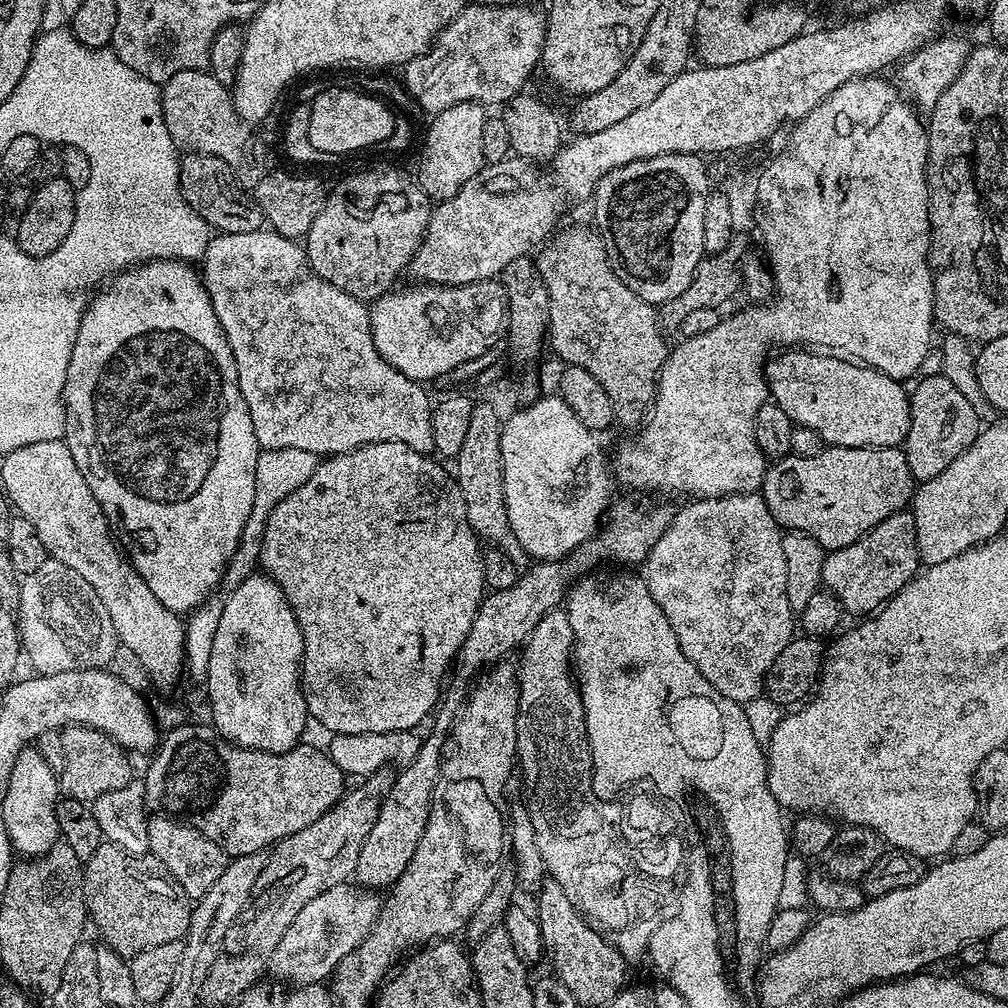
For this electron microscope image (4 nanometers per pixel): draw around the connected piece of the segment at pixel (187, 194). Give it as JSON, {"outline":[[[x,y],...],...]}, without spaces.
{"outline":[[[199,152],[187,153],[180,161],[180,193],[209,228],[223,234],[246,234],[258,232],[265,227],[266,221],[255,199],[236,179],[236,173],[222,158],[201,156]]]}

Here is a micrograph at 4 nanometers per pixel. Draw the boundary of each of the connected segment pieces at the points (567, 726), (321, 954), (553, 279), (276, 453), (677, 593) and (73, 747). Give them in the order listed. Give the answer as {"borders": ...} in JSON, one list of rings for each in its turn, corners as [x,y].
{"borders":[[[[553,610],[547,612],[538,622],[538,626],[532,628],[532,633],[528,635],[528,639],[519,653],[519,656],[521,655],[520,660],[518,659],[520,701],[518,702],[518,722],[516,723],[516,755],[519,760],[519,771],[520,768],[524,771],[524,797],[522,797],[522,800],[530,814],[530,822],[534,822],[538,854],[542,854],[545,873],[547,873],[551,880],[558,882],[558,886],[562,886],[562,890],[566,890],[566,898],[570,898],[570,902],[579,910],[580,915],[608,943],[616,947],[624,955],[625,960],[635,962],[639,956],[643,957],[647,953],[648,943],[652,936],[656,935],[656,931],[652,928],[656,918],[656,899],[652,896],[652,892],[648,892],[648,884],[644,884],[644,880],[640,880],[640,876],[636,876],[636,873],[632,872],[631,868],[628,868],[628,864],[624,864],[624,856],[620,856],[619,850],[616,849],[614,829],[611,826],[612,819],[609,817],[606,809],[602,807],[602,802],[598,802],[598,798],[594,798],[594,790],[592,789],[592,755],[590,754],[590,742],[586,734],[584,703],[580,697],[580,689],[574,679],[574,665],[572,663],[572,643],[575,641],[574,630],[570,630],[570,618],[567,611]]],[[[352,882],[322,890],[318,898],[302,906],[294,922],[290,922],[286,934],[282,934],[274,949],[274,958],[270,958],[268,963],[268,972],[276,975],[273,977],[277,981],[291,982],[296,986],[327,981],[342,958],[356,949],[366,934],[370,934],[380,913],[381,903],[381,897],[375,891],[361,888]]],[[[584,228],[557,231],[550,240],[552,248],[541,247],[535,257],[536,268],[550,298],[546,340],[564,359],[565,365],[582,366],[582,370],[588,371],[602,385],[602,390],[610,397],[610,406],[614,406],[615,423],[635,429],[645,423],[646,413],[656,399],[656,380],[668,357],[670,344],[664,341],[665,333],[660,327],[657,309],[638,298],[638,294],[614,274],[599,231],[591,231]]],[[[266,448],[258,458],[258,466],[254,474],[254,506],[250,510],[250,518],[246,518],[246,526],[242,530],[242,538],[238,542],[238,550],[230,558],[227,568],[224,570],[222,581],[225,589],[237,588],[242,582],[246,582],[248,576],[257,571],[262,550],[262,538],[266,530],[268,515],[286,498],[286,494],[294,494],[298,486],[310,482],[310,474],[318,458],[310,454],[310,450],[294,450],[293,448]]],[[[743,492],[737,496],[719,496],[709,500],[693,499],[685,508],[675,509],[670,526],[658,542],[654,542],[654,550],[644,560],[642,575],[654,602],[666,614],[666,622],[670,622],[670,630],[674,630],[674,638],[678,638],[678,646],[694,666],[698,666],[698,674],[718,690],[718,694],[726,694],[736,704],[749,704],[754,698],[762,695],[764,690],[764,679],[774,666],[774,658],[786,650],[786,646],[794,638],[794,613],[790,606],[790,598],[786,594],[786,558],[782,558],[782,529],[776,523],[775,518],[770,514],[763,495],[755,492]]],[[[68,726],[62,731],[64,768],[58,774],[61,793],[70,800],[91,802],[110,790],[122,790],[133,778],[129,753],[104,732],[83,726]]]]}

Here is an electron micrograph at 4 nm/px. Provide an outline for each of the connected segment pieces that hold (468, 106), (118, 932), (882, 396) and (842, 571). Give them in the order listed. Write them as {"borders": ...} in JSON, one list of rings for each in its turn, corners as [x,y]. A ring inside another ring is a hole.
{"borders":[[[[462,102],[458,106],[450,106],[450,110],[442,110],[431,117],[432,125],[424,136],[424,149],[420,152],[420,169],[414,172],[420,189],[429,200],[439,202],[454,198],[474,174],[485,167],[482,154],[482,126],[486,112],[479,104]]],[[[107,842],[100,844],[84,864],[84,904],[88,907],[91,927],[96,927],[104,939],[101,941],[125,958],[142,954],[142,950],[150,950],[150,946],[183,941],[184,935],[188,933],[193,910],[188,897],[165,875],[155,856],[131,856],[126,854],[126,850]]],[[[784,350],[769,359],[766,375],[771,399],[790,414],[793,425],[822,434],[825,445],[900,448],[910,430],[909,389],[859,362],[816,350]]],[[[905,510],[903,512],[895,512],[890,514],[890,518],[886,518],[877,528],[872,528],[864,536],[860,537],[858,542],[854,542],[850,546],[842,546],[841,548],[831,549],[824,557],[824,565],[822,566],[822,574],[820,575],[823,587],[829,592],[833,592],[838,598],[841,609],[845,613],[848,612],[864,612],[860,614],[871,614],[881,606],[888,603],[891,600],[894,593],[898,590],[902,590],[912,580],[912,577],[916,575],[918,569],[921,567],[920,555],[918,554],[918,546],[916,545],[916,531],[914,530],[914,518],[912,517],[911,511]]]]}

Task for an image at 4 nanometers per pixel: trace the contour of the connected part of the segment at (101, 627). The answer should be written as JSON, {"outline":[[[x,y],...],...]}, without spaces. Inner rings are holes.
{"outline":[[[48,559],[34,570],[34,574],[20,580],[20,606],[18,609],[20,625],[20,643],[23,655],[33,664],[35,671],[41,676],[46,674],[66,674],[66,670],[90,670],[91,668],[107,669],[108,664],[116,656],[118,641],[114,622],[110,622],[110,614],[106,614],[106,606],[102,606],[102,598],[94,594],[94,586],[70,570],[70,566],[62,566],[62,562]]]}

